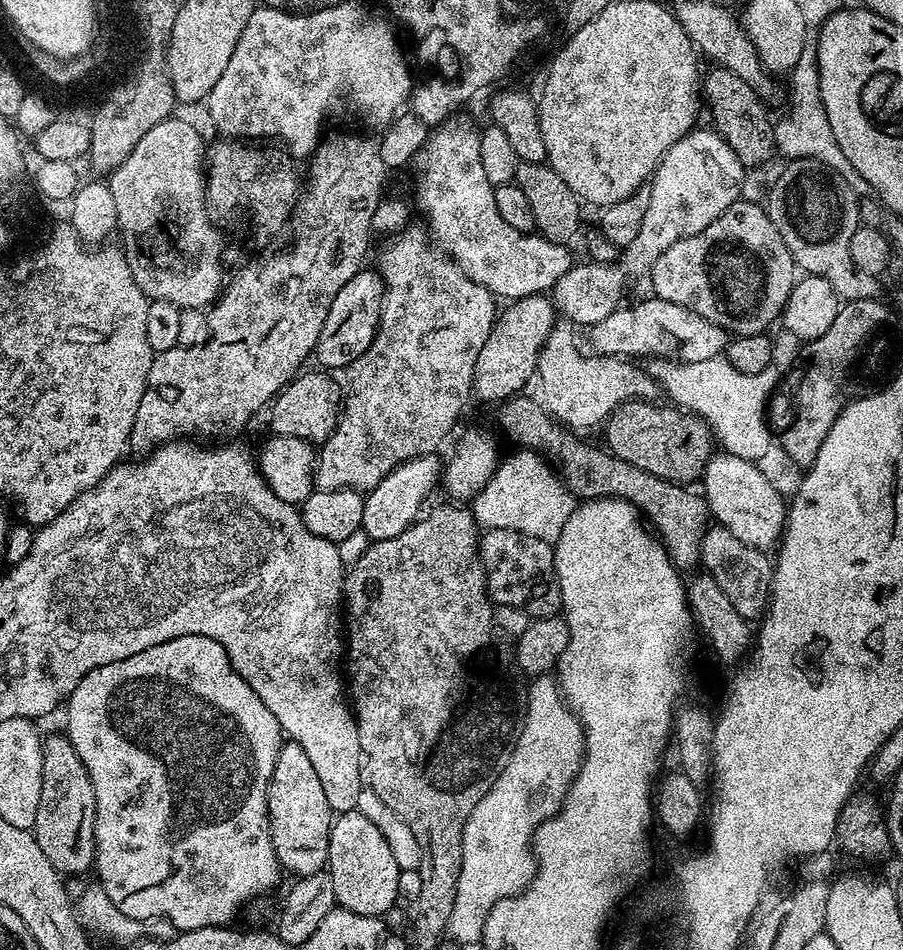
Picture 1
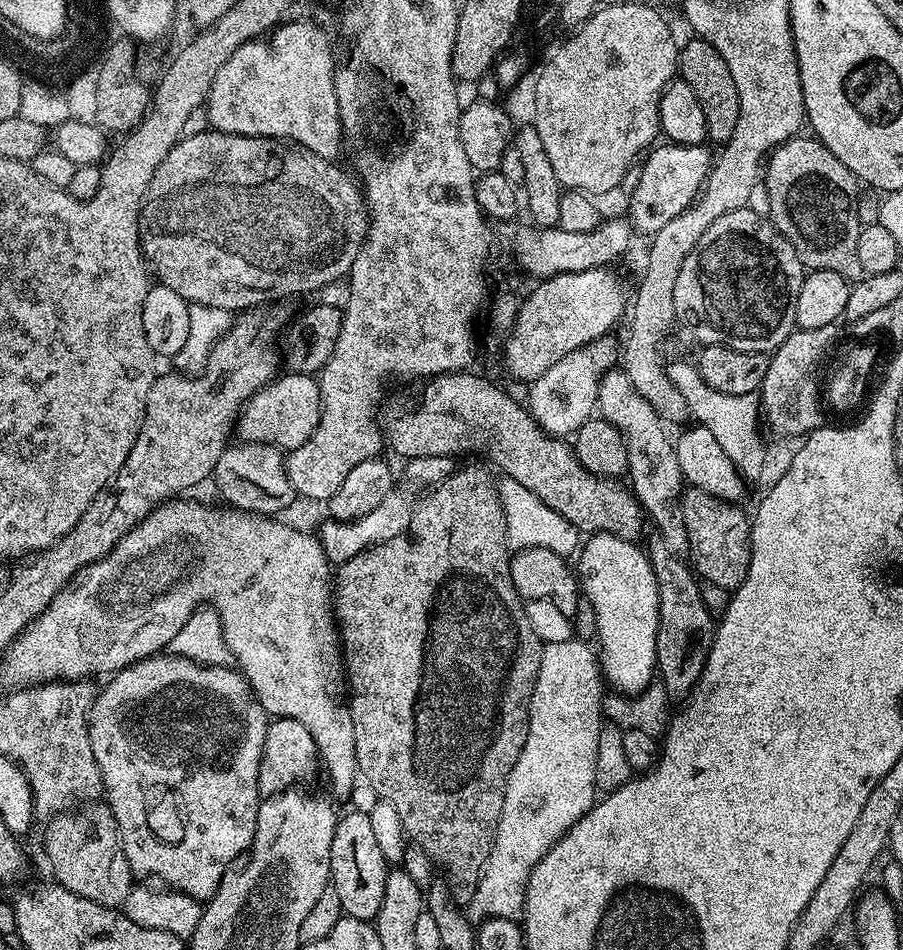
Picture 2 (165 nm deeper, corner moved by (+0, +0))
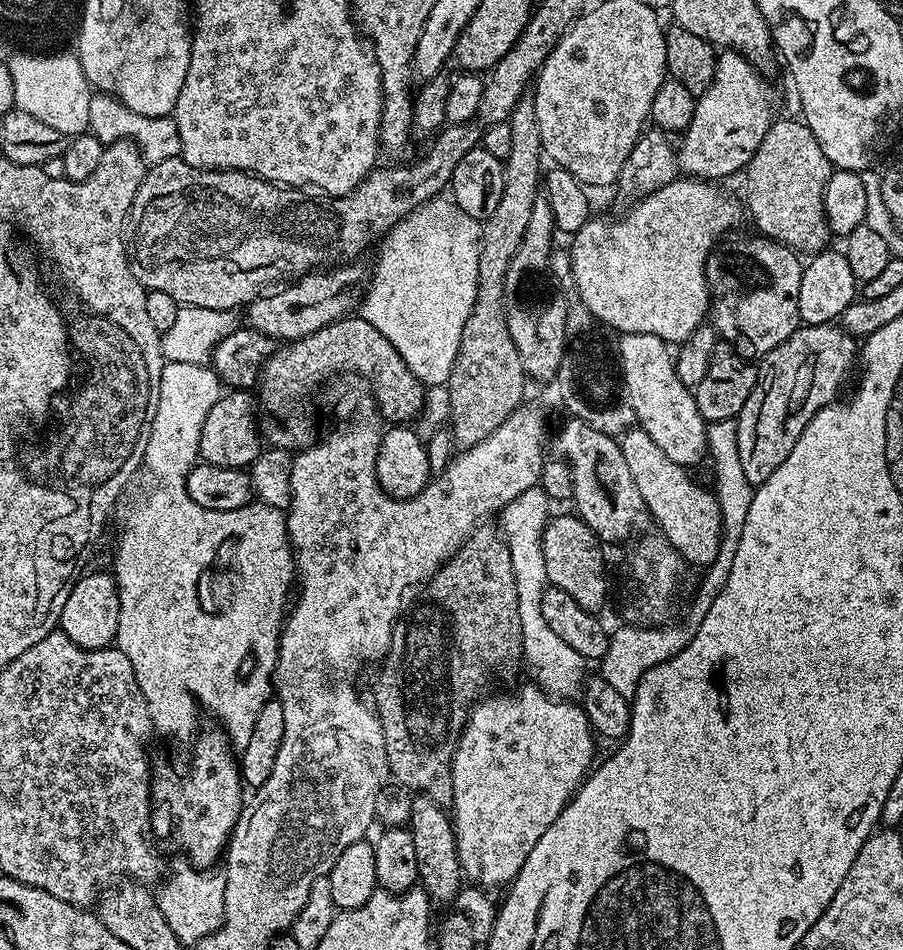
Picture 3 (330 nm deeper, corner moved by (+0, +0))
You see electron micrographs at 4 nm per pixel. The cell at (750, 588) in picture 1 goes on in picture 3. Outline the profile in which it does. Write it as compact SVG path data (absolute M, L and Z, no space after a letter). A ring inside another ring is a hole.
M639 426L627 429L620 441L622 458L626 458L626 467L642 493L642 502L648 507L649 517L654 522L656 520L661 535L671 542L689 565L707 568L717 556L722 534L722 516L715 493L692 480L686 474L685 465L671 461Z

